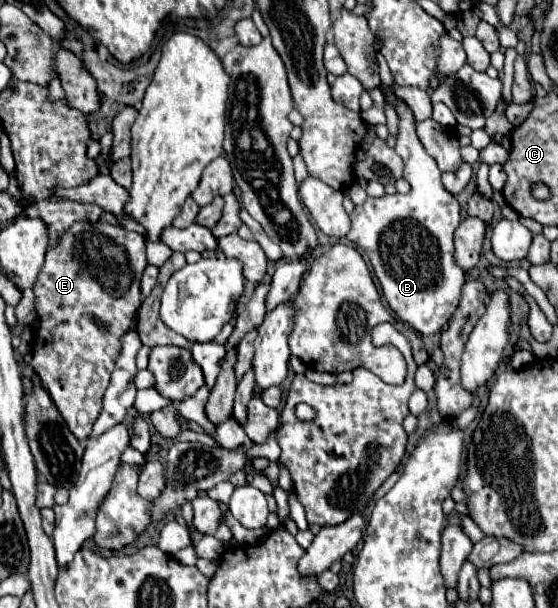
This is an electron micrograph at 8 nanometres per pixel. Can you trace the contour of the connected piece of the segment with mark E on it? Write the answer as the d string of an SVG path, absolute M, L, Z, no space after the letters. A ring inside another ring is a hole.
M75 222L59 244L49 248L45 264L41 266L33 292L37 314L37 338L33 346L31 366L41 376L43 388L53 398L57 410L67 422L69 430L85 440L99 414L103 392L109 386L115 360L121 354L121 338L137 326L137 312L141 306L141 274L145 270L145 238L137 232L127 232L109 222Z

